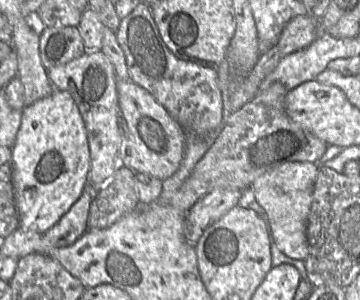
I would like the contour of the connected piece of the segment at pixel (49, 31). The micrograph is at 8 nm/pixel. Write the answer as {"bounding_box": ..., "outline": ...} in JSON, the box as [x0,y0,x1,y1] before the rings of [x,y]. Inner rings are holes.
{"bounding_box":[39,26,86,66],"outline":[[[77,26],[46,27],[40,34],[39,53],[43,66],[62,66],[86,52]]]}

